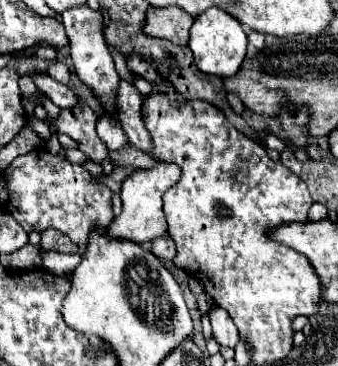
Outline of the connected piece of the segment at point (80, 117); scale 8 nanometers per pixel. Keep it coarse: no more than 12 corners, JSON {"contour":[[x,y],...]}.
{"contour":[[89,107],[63,109],[53,121],[59,133],[101,165],[107,153]]}

